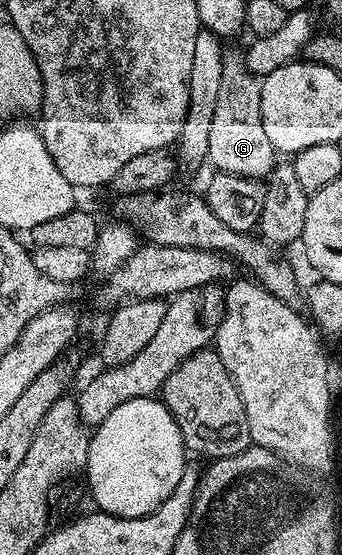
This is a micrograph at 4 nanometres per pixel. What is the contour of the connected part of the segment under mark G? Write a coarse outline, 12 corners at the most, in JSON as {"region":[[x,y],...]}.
{"region":[[223,58],[207,160],[265,179],[277,160],[261,123],[260,82]]}

